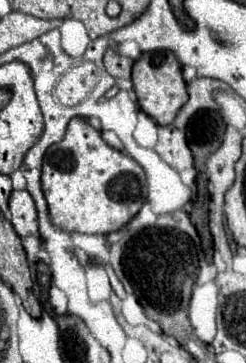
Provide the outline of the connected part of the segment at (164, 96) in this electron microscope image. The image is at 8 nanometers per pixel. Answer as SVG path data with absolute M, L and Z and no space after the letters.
M150 51L142 53L132 69L132 83L138 99L138 107L150 115L158 125L170 125L180 111L180 107L188 101L188 91L186 83L182 79L180 65L170 51Z

